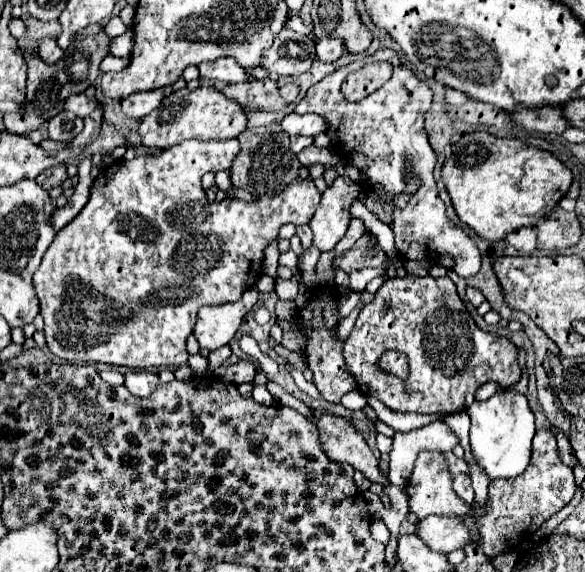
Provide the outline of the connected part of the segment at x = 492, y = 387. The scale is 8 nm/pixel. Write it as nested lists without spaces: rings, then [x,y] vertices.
[[[490,381],[483,384],[478,391],[476,391],[475,401],[484,401],[490,398],[499,390],[499,385],[496,382]]]

